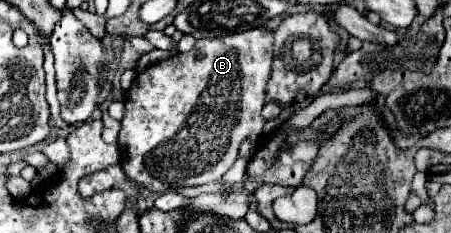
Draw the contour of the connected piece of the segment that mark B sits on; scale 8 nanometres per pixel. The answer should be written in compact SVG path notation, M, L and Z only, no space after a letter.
M254 28L254 30L246 30L246 32L238 32L238 34L230 34L224 38L202 38L196 40L196 46L186 52L186 54L178 54L174 60L166 60L166 62L156 62L152 66L148 66L142 74L136 74L130 90L126 92L126 114L122 120L122 128L118 134L118 150L120 150L120 164L124 168L124 172L128 174L128 178L144 184L148 190L154 192L164 192L166 188L182 188L182 186L200 186L200 184L210 184L210 182L220 182L222 176L230 170L230 166L236 162L238 158L238 148L242 144L242 140L246 140L252 132L260 134L266 120L262 118L262 106L266 104L266 84L270 80L270 70L272 70L272 56L274 56L274 32L272 30L264 30L264 28Z

